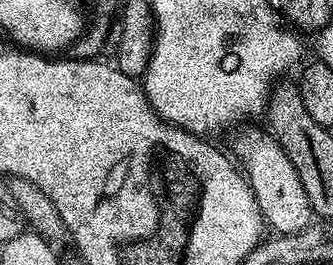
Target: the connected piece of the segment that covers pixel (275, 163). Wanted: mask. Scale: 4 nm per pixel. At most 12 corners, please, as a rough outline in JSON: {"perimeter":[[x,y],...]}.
{"perimeter":[[270,133],[243,138],[245,177],[276,235],[313,221],[301,176]]}

